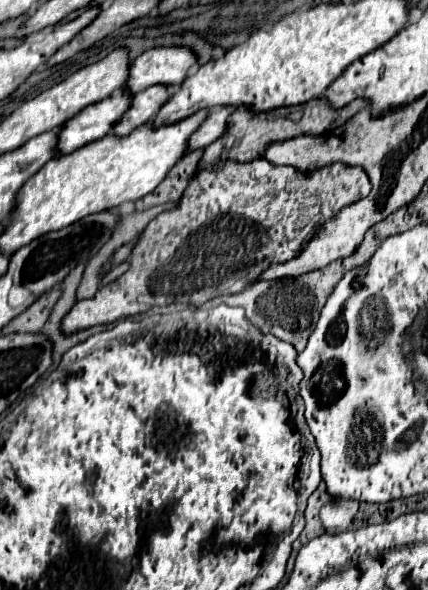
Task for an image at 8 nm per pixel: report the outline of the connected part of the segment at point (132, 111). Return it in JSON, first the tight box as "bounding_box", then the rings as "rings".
{"bounding_box":[114,85,172,137],"rings":[[[154,85],[154,89],[146,89],[142,93],[134,95],[134,101],[130,101],[128,111],[122,115],[122,119],[114,125],[116,137],[126,137],[136,127],[146,125],[154,113],[164,105],[164,101],[170,97],[172,89],[162,89],[162,85]]]}

